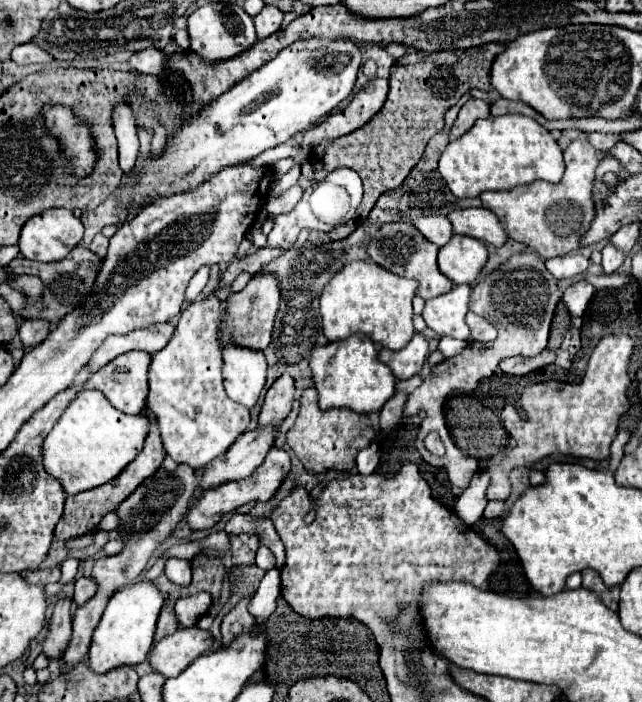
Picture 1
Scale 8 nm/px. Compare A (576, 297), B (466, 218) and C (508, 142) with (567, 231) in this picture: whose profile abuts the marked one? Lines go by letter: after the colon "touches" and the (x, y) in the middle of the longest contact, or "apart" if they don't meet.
A: apart
B: touches (498, 218)
C: touches (533, 182)

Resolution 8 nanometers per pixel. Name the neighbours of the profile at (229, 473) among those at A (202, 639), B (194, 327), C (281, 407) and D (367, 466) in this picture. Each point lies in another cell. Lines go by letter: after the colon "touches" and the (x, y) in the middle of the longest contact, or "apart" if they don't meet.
A: apart
B: touches (223, 452)
C: touches (269, 426)
D: apart

